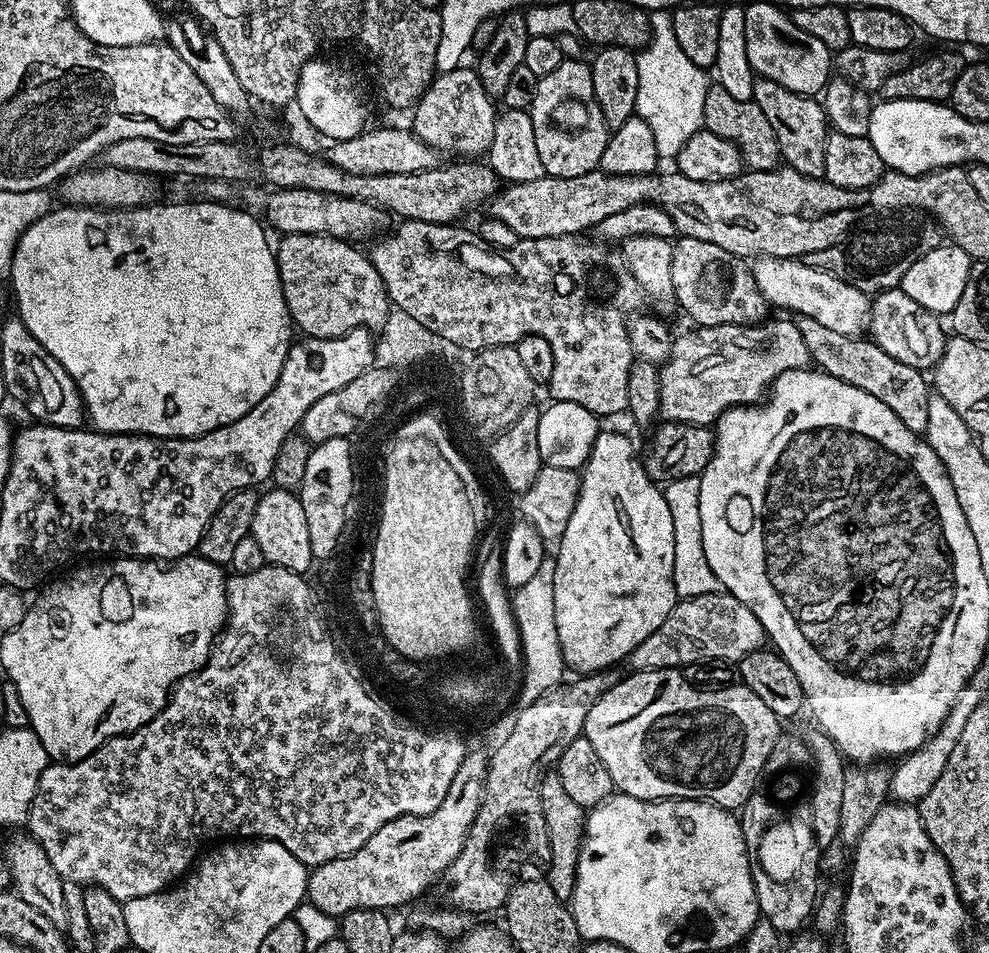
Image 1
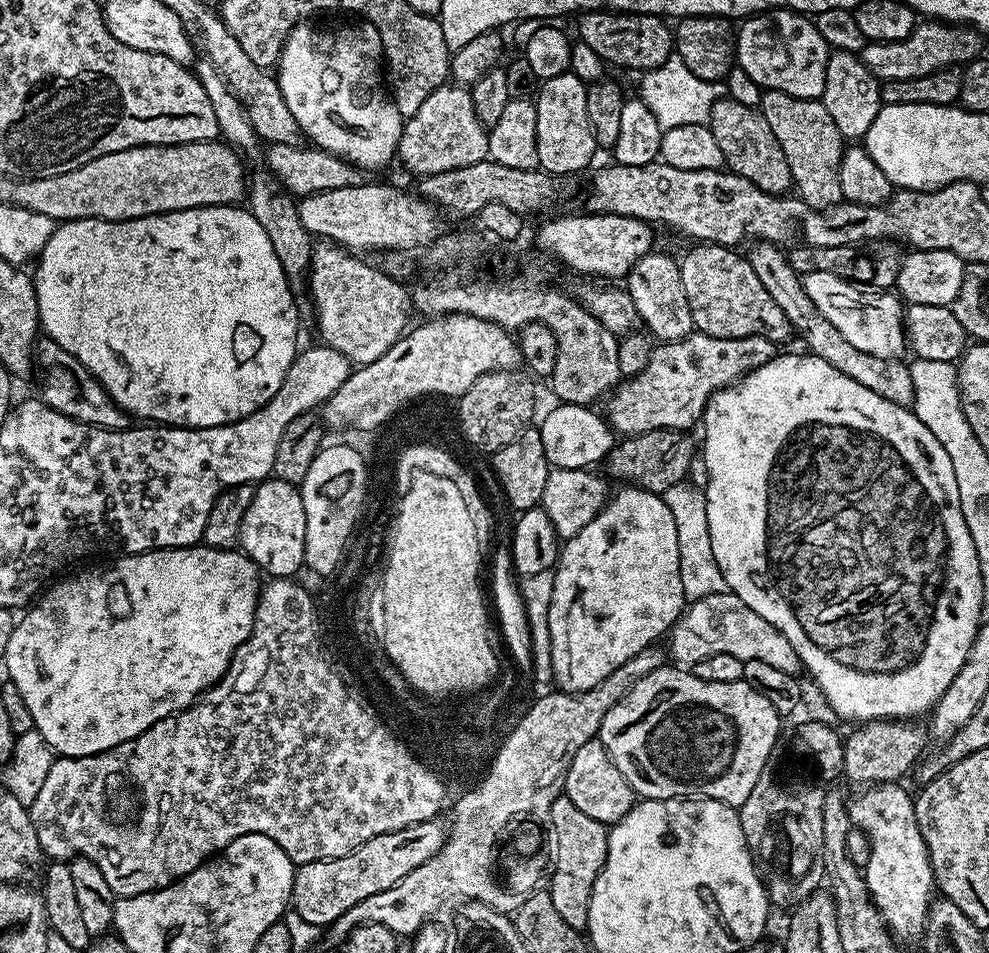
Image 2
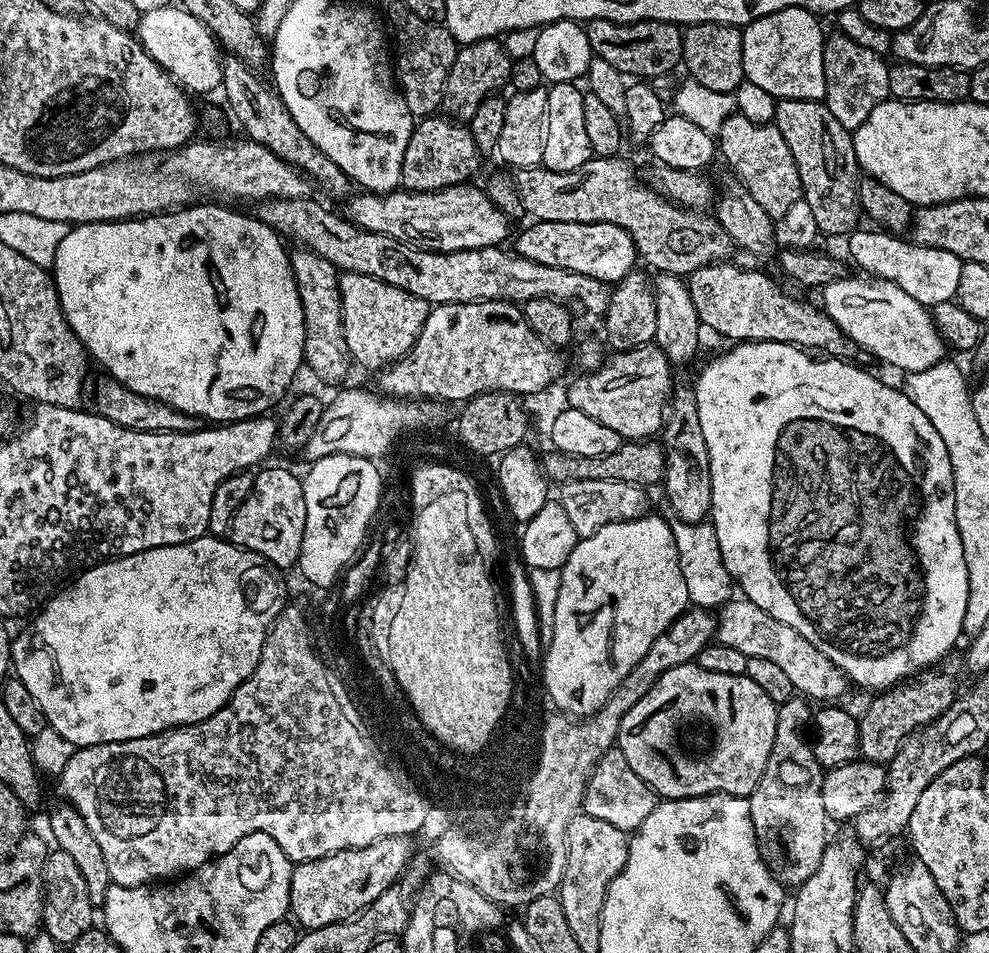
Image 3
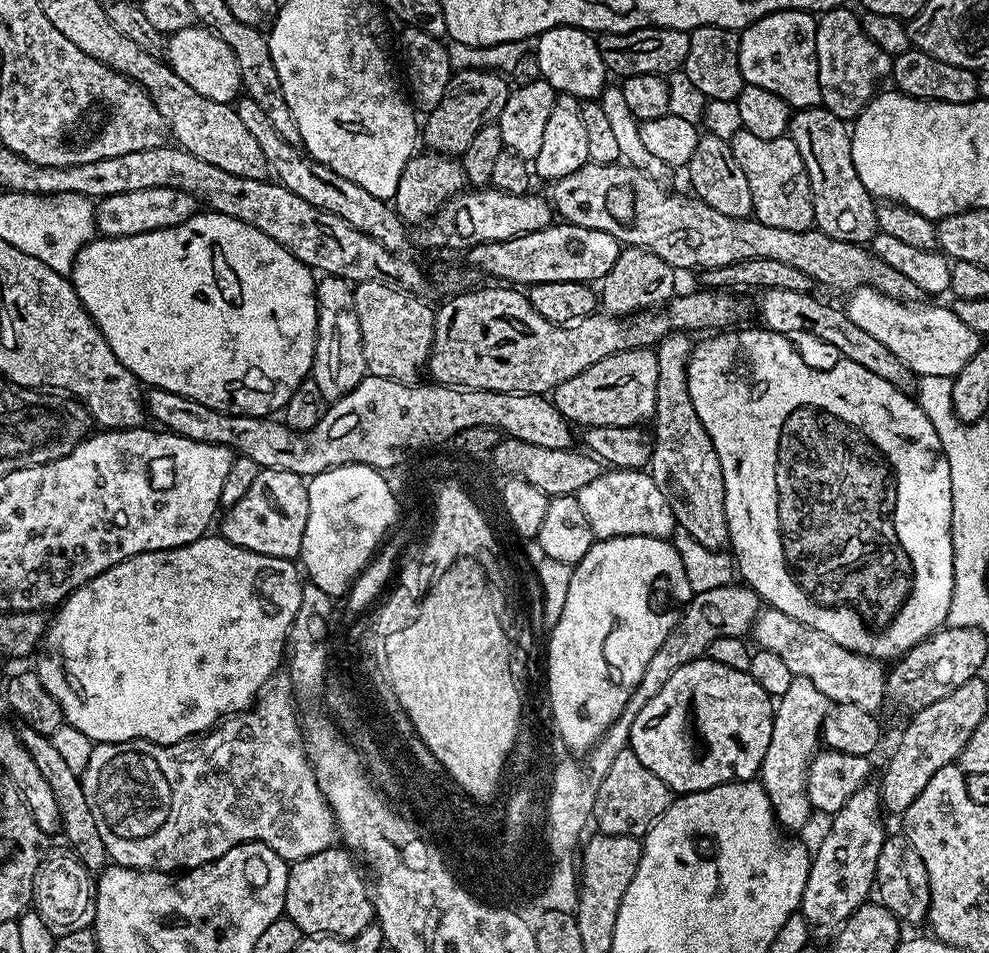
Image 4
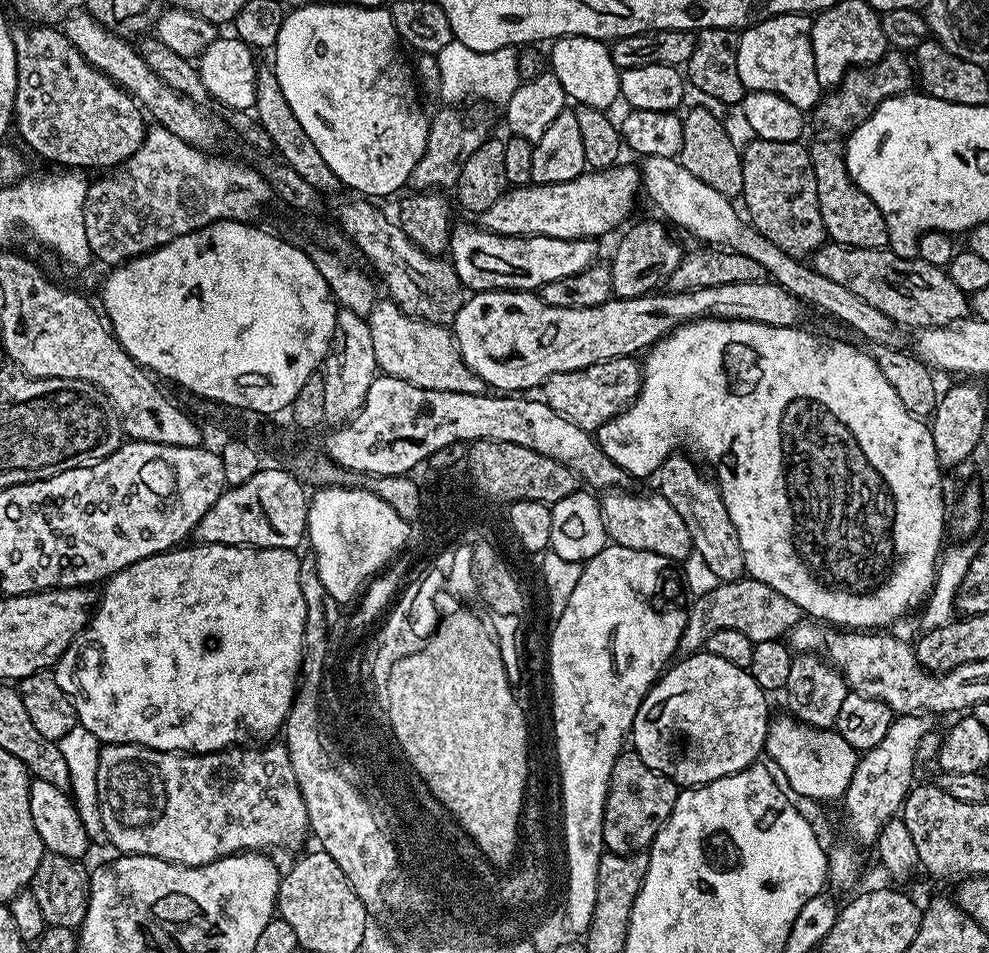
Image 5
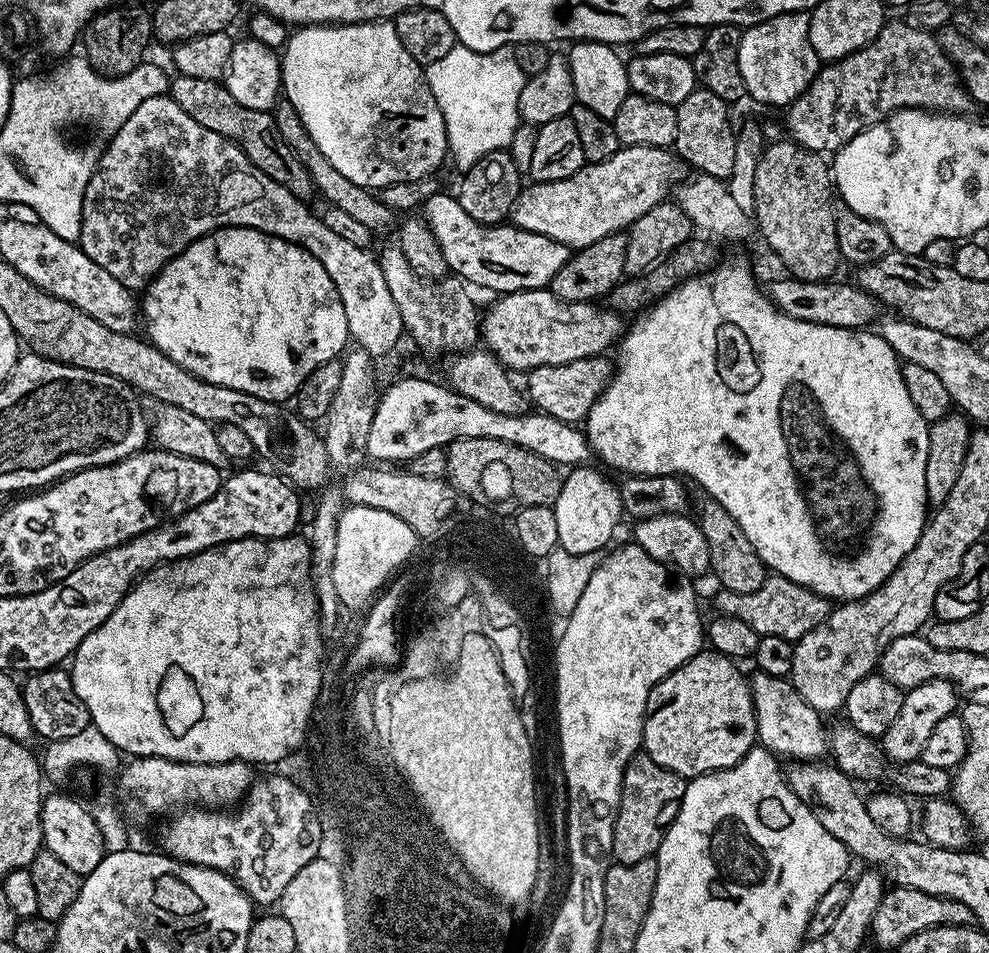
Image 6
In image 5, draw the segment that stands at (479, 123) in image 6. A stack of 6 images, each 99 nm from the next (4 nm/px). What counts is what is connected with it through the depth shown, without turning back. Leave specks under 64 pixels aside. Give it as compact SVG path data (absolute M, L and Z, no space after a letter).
M453 38L435 55L440 71L439 99L444 99L441 101L452 106L459 106L465 102L487 102L492 106L507 104L514 90L522 83L518 78L516 53L515 47L499 48L489 52L470 50L470 46L462 46L462 42Z

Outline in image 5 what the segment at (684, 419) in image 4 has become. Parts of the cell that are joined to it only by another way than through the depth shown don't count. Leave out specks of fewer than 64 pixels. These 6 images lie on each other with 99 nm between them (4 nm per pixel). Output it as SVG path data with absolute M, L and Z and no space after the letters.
M688 454L667 456L660 463L658 479L659 495L664 496L666 502L674 506L674 510L678 510L682 522L686 522L686 530L690 530L694 551L703 557L703 561L716 573L718 580L723 582L743 577L745 570L742 542L738 542L738 530L734 522L730 522L730 510L726 510L726 502L715 479Z

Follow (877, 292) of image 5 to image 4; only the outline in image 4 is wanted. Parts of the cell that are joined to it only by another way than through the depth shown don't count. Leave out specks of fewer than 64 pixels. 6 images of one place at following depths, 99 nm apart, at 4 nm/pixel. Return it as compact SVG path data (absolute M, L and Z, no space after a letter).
M589 162L574 170L574 174L566 174L566 178L551 181L547 185L546 199L563 223L602 230L621 245L645 248L658 254L658 258L677 270L703 270L746 262L750 258L775 258L810 274L817 285L837 288L843 294L851 294L857 288L873 288L895 300L916 302L921 299L920 288L910 282L906 274L898 274L894 266L886 266L886 262L865 245L838 242L838 238L830 238L815 227L805 232L778 230L778 226L766 226L755 218L726 218L726 214L718 214L718 210L691 195L675 196L664 186L631 164Z

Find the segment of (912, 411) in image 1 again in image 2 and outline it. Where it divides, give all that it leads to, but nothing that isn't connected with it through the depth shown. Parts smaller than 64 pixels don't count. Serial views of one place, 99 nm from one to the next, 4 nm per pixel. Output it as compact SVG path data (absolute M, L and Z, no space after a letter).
M756 242L751 246L753 248L747 249L746 255L750 266L754 266L754 274L758 274L770 298L778 302L778 307L782 309L782 314L786 314L793 333L797 337L800 335L801 342L808 347L805 349L811 355L822 358L822 362L830 362L834 370L842 370L846 378L854 378L854 382L866 386L866 390L874 390L874 394L882 394L882 398L895 404L911 405L914 398L914 382L910 382L907 363L871 356L866 354L866 350L858 350L858 346L846 342L846 338L842 338L842 333L828 319L822 318L822 314L818 314L818 306L810 302L810 296L806 294L801 275L788 264L785 249L780 249L783 247L776 242Z

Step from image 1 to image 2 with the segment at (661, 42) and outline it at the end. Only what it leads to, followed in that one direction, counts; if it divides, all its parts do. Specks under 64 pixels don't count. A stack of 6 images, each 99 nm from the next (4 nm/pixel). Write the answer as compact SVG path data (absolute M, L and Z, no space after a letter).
M673 55L660 67L652 68L641 77L641 100L650 107L654 118L658 119L663 129L674 126L708 124L711 121L713 104L727 95L727 87L723 81L710 81L698 78L690 68L682 62L680 56Z

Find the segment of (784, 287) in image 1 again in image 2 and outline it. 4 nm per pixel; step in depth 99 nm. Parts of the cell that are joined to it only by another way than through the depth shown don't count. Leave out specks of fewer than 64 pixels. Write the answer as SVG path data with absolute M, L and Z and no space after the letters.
M805 272L802 281L810 302L818 306L818 314L828 319L842 333L842 338L846 338L846 342L878 358L900 360L903 357L904 348L906 352L906 308L895 291L861 286L821 272Z

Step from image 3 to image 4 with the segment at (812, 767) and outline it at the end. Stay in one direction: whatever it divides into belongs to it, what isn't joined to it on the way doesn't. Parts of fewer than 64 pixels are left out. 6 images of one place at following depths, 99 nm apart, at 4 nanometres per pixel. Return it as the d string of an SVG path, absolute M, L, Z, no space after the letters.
M793 676L786 694L775 701L770 746L766 746L766 758L760 764L758 779L770 798L776 823L781 829L804 828L808 824L808 815L813 815L814 809L808 800L808 767L816 758L822 740L820 728L829 707L826 694L822 694L814 682L801 676Z

